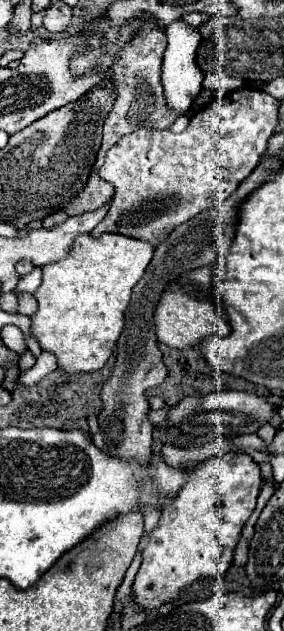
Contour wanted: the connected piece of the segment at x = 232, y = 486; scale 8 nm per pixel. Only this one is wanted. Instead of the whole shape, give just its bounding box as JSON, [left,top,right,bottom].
[132,452,262,610]

